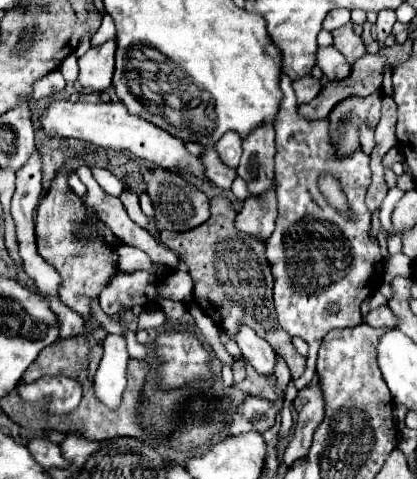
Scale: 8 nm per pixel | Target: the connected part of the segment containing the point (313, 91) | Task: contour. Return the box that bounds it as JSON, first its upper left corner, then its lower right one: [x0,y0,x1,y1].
[293,74,321,104]

